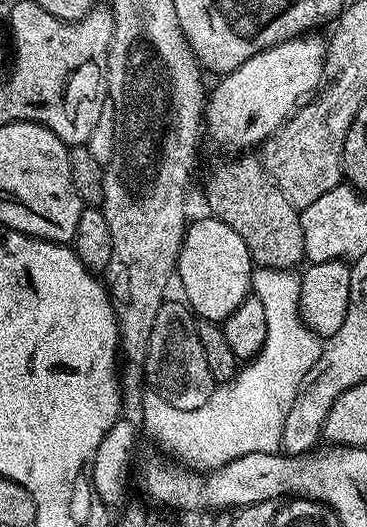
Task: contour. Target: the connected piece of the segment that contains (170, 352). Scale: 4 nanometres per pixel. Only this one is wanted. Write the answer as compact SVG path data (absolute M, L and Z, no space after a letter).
M164 300L161 308L157 308L157 320L153 320L153 336L149 336L149 352L143 365L145 382L150 389L165 396L173 408L201 408L215 391L217 383L205 361L191 307L182 301L171 301Z

